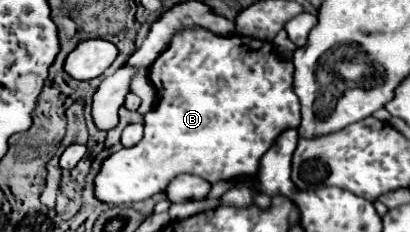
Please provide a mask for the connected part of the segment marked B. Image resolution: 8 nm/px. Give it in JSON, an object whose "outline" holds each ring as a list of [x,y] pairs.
{"outline":[[[202,27],[178,29],[168,49],[150,65],[148,79],[156,87],[158,105],[144,115],[144,137],[130,149],[108,157],[96,175],[96,197],[110,205],[136,203],[164,191],[182,173],[204,177],[208,183],[236,177],[256,177],[262,155],[284,129],[300,127],[300,101],[292,85],[294,65],[280,57],[270,41],[244,35],[216,35]]]}

